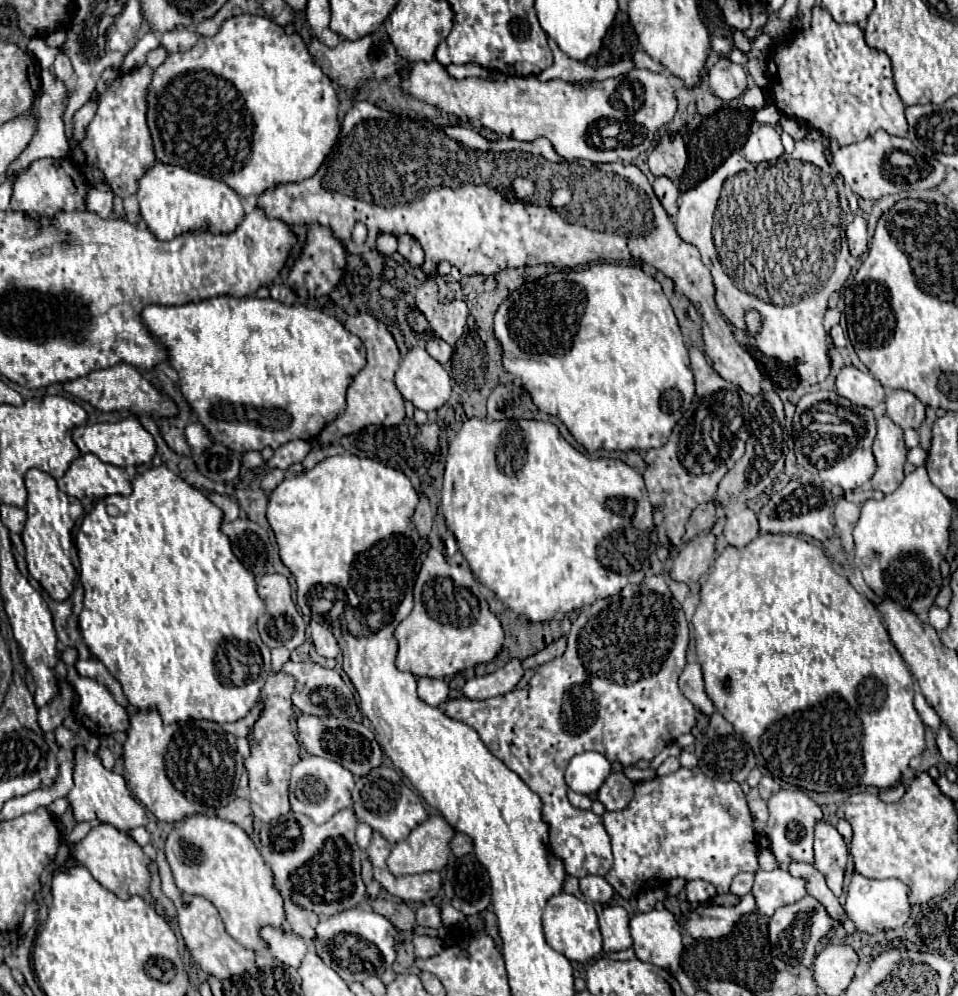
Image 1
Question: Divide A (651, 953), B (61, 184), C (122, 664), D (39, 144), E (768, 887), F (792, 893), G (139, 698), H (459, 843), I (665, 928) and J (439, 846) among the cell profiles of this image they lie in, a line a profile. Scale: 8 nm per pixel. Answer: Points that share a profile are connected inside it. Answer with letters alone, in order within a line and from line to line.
A I
B
C G
D
E F
H
J

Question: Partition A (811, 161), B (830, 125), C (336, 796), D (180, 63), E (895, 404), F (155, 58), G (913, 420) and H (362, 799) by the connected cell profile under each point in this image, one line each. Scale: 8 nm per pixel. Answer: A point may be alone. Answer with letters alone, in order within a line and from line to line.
A
B
C
D
E G
F
H

